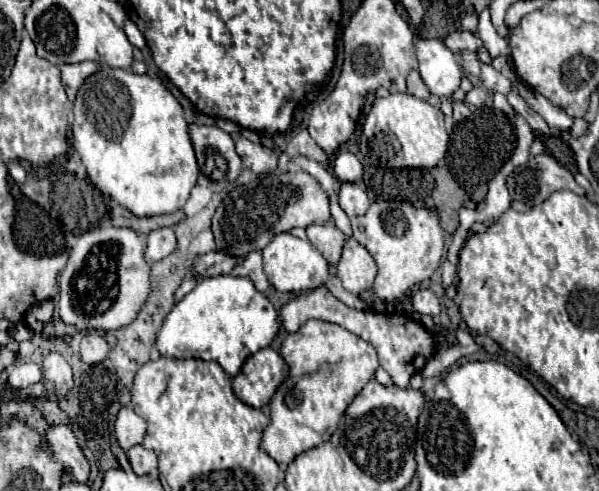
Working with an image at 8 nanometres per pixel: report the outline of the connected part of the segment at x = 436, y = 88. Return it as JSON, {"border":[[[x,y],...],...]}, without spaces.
{"border":[[[416,38],[416,52],[420,62],[420,76],[428,90],[436,96],[450,98],[462,78],[456,56],[440,42],[432,38]]]}

